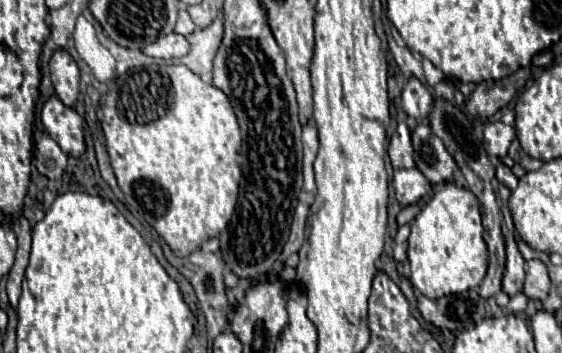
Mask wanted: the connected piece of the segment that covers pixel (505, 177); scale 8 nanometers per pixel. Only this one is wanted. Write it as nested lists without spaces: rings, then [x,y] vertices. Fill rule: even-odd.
[[[499,164],[496,167],[495,176],[500,183],[504,184],[511,190],[515,189],[519,182],[519,179],[513,174],[511,168],[504,164]]]

